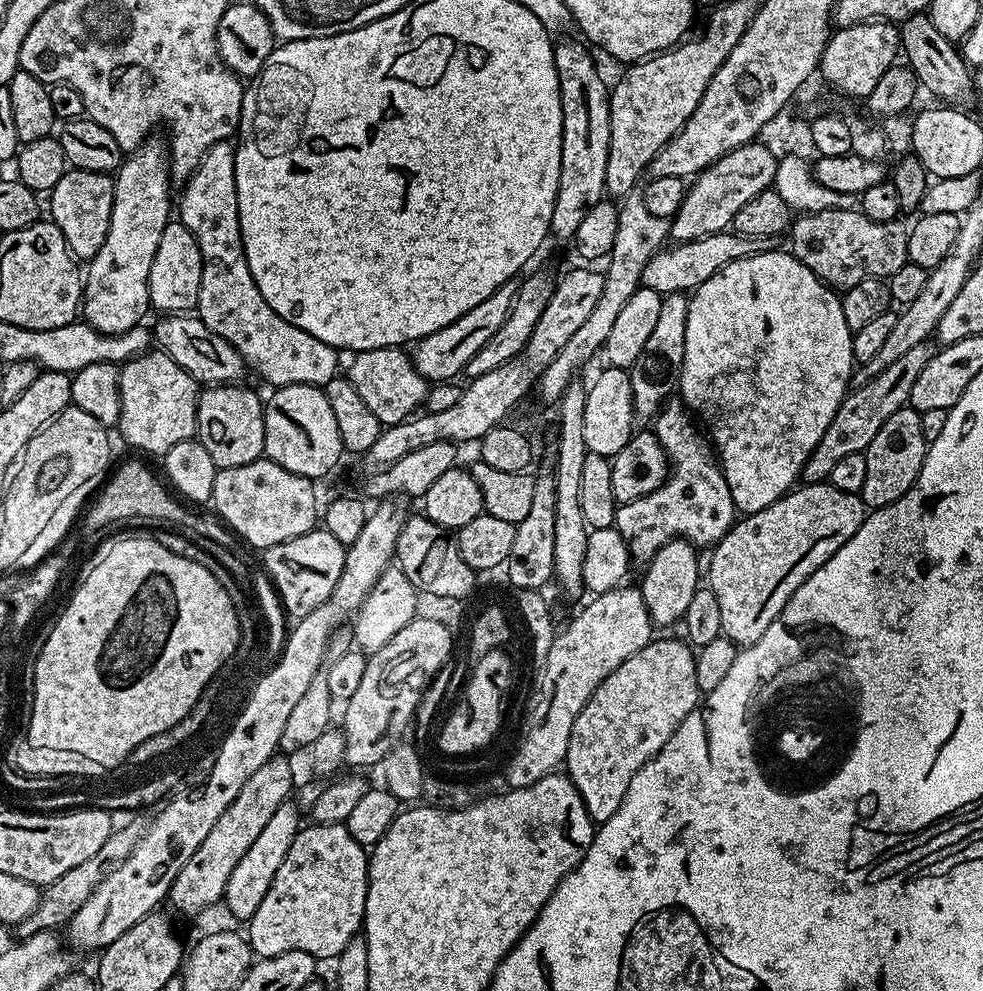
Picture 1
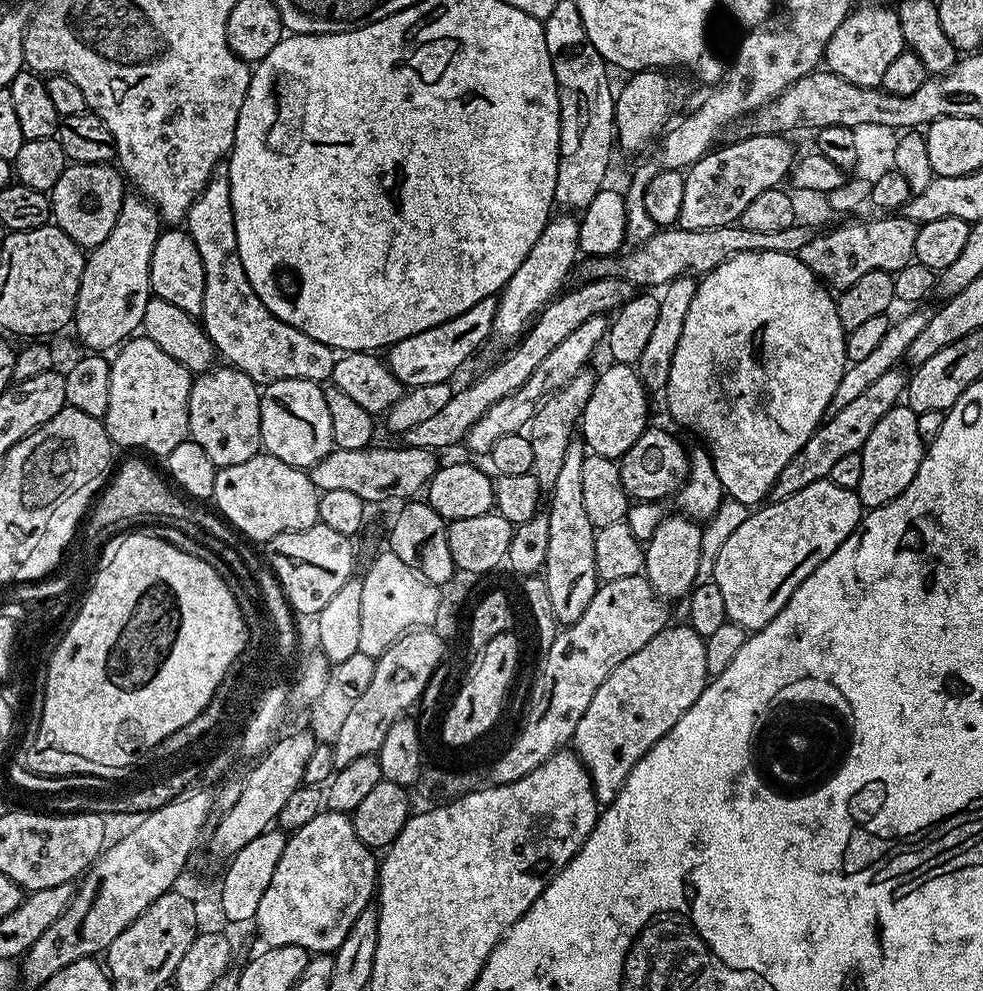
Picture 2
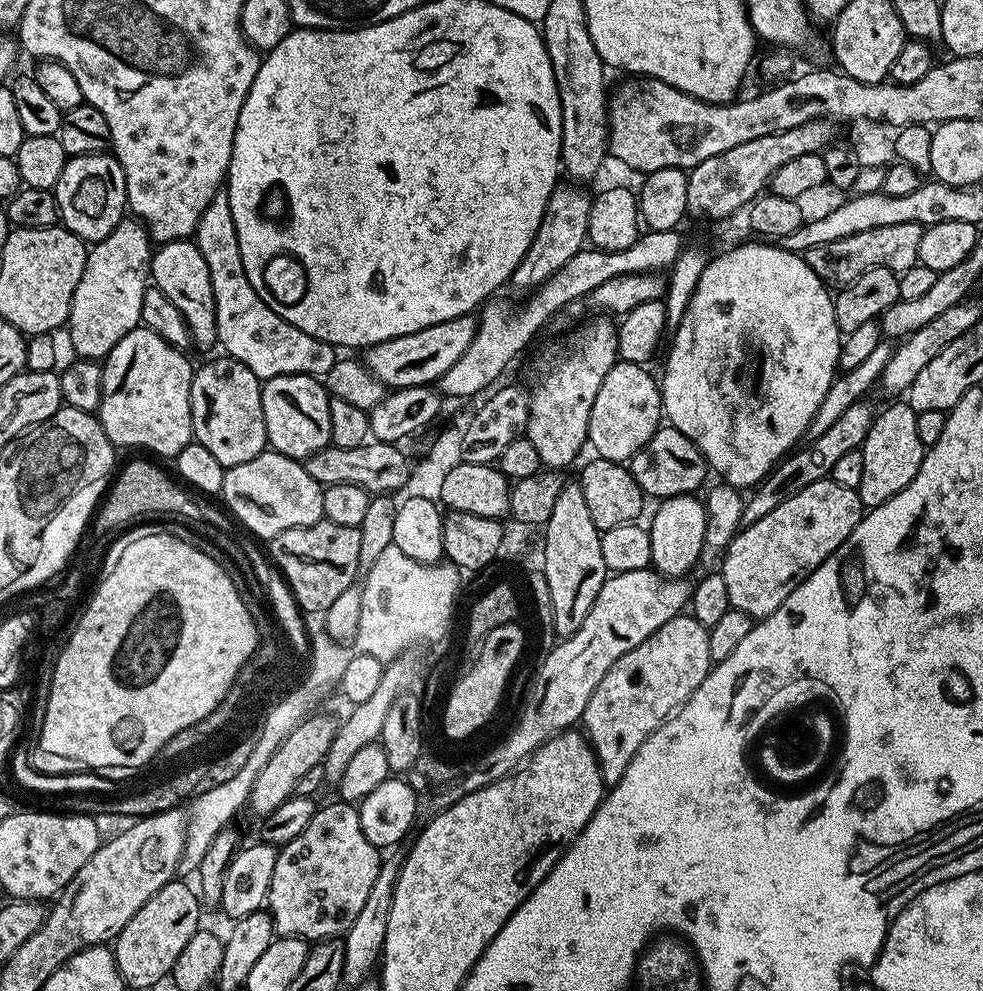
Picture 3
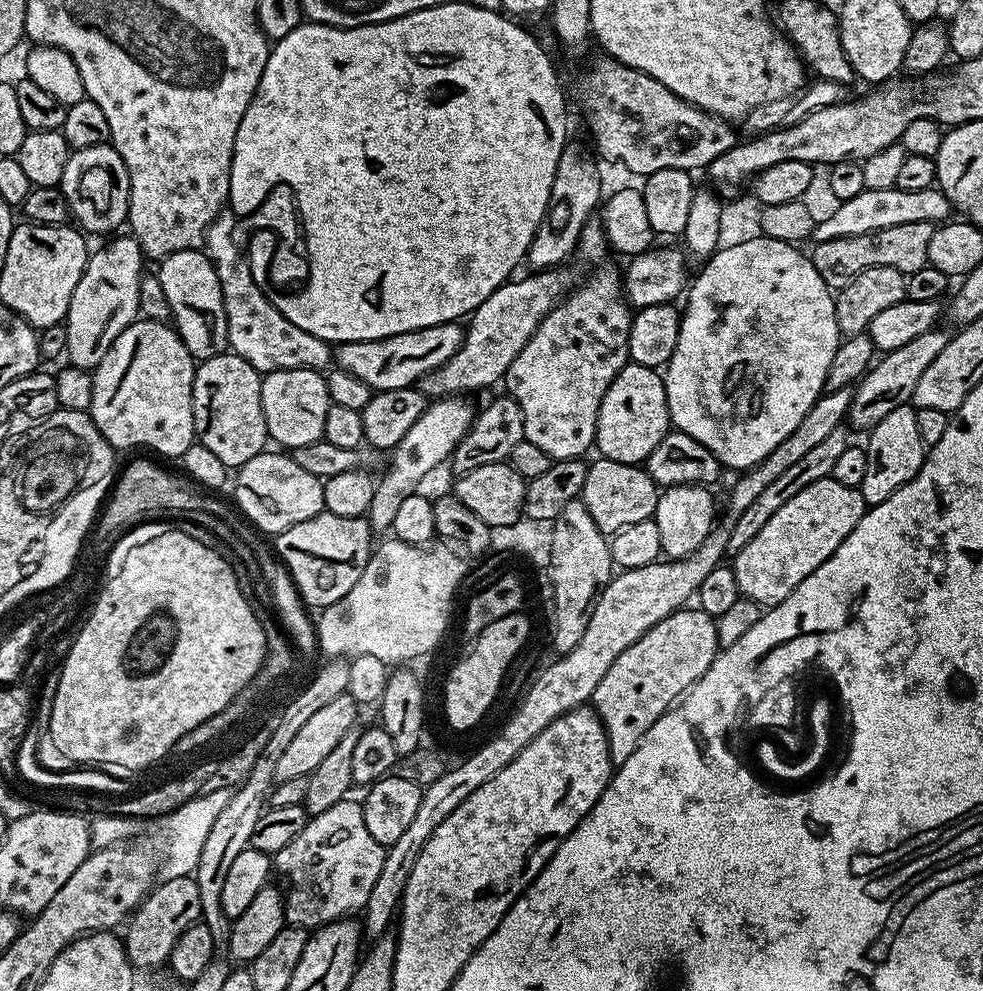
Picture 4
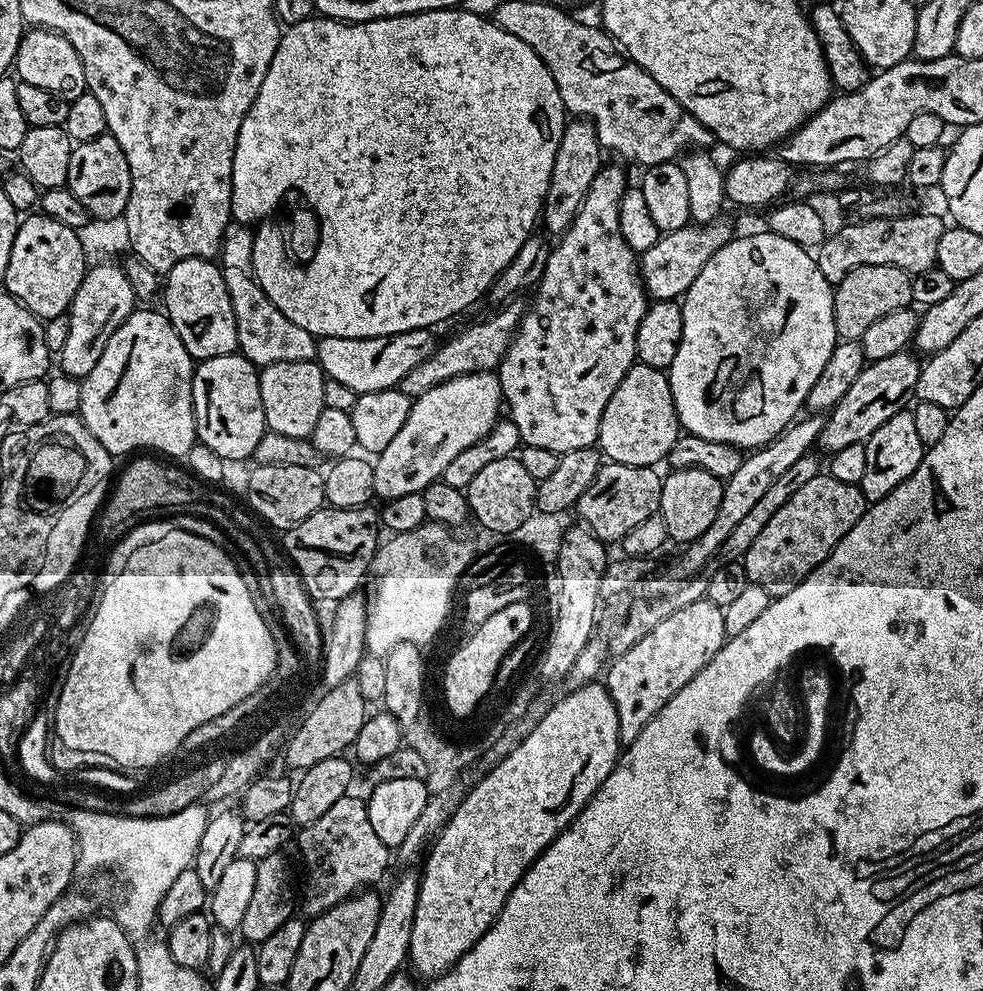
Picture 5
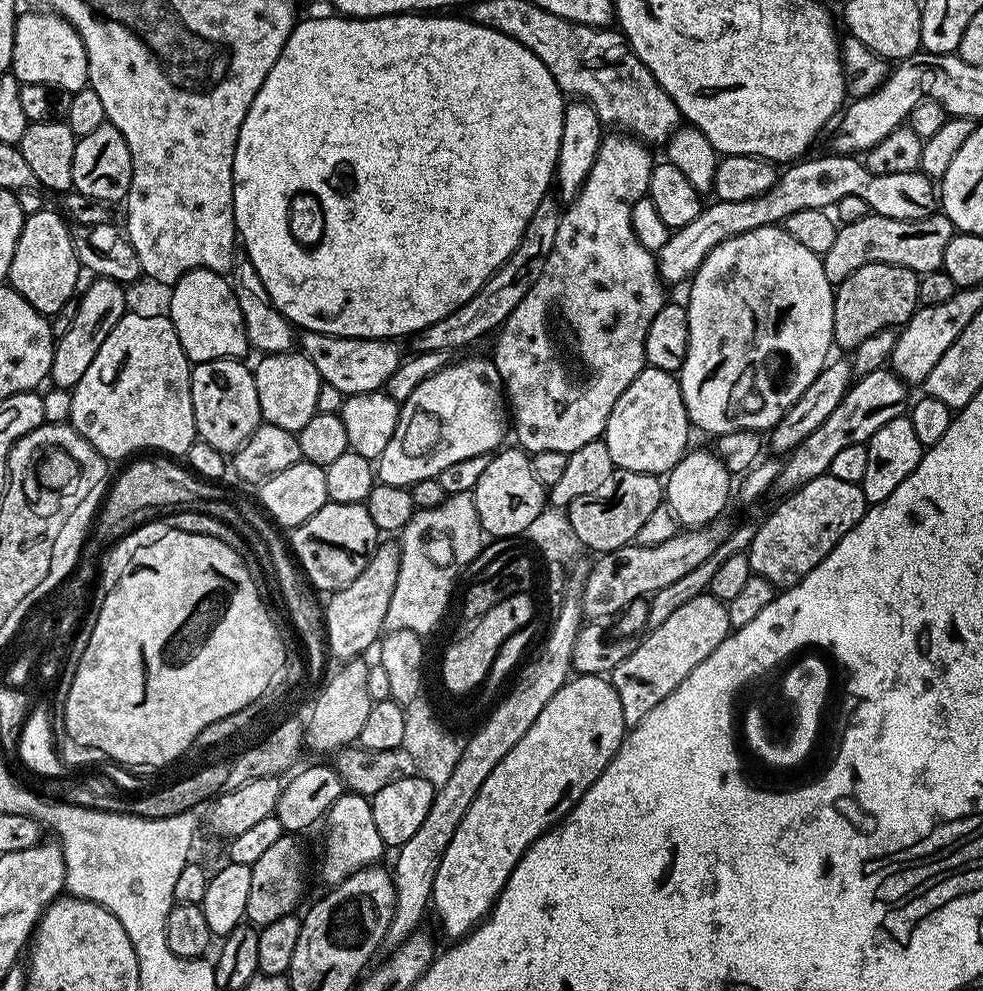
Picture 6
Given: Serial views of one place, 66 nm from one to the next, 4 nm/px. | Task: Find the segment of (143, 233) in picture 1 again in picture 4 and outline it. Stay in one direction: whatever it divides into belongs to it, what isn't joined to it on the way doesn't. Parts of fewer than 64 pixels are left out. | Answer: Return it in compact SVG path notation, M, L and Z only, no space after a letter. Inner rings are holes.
M124 234L121 240L112 240L105 248L91 253L88 265L74 286L74 295L70 298L66 330L66 360L73 368L95 370L98 362L106 358L106 350L137 319L140 312L140 278L145 271L146 257L140 250L140 244L131 235Z

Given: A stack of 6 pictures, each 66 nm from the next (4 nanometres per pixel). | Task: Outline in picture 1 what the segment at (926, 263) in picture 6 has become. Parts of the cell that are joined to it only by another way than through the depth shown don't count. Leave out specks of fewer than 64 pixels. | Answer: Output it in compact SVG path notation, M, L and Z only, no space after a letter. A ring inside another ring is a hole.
M856 208L824 209L821 212L800 214L790 225L792 245L790 251L798 262L802 262L833 290L847 290L858 282L869 278L887 278L894 275L902 266L909 263L908 259L908 230L907 223L900 224L899 219L890 222L874 222L866 218L863 212Z

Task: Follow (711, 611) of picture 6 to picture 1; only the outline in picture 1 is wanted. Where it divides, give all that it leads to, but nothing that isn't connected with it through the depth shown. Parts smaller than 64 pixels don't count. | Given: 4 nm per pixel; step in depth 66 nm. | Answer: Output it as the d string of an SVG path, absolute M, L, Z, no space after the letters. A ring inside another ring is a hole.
M653 638L646 646L642 646L642 650L638 650L638 654L626 658L626 662L622 662L622 666L618 666L618 670L610 673L600 683L598 690L594 690L594 694L586 702L582 714L578 714L578 719L574 722L574 730L570 730L570 746L566 746L566 758L564 759L566 775L574 782L578 794L582 794L582 802L586 806L590 818L597 825L605 824L610 818L610 814L614 814L614 810L618 810L618 806L622 806L622 798L626 798L630 778L634 778L634 774L638 774L638 770L642 770L642 766L646 762L650 762L656 757L658 750L662 750L662 746L666 746L666 742L676 733L682 721L701 703L702 693L696 681L696 652L683 639L680 640Z

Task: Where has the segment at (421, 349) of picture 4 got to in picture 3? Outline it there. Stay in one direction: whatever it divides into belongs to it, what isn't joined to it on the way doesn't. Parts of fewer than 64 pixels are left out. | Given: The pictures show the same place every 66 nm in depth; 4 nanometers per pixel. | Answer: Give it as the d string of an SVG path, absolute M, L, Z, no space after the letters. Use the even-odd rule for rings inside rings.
M469 314L458 318L450 318L450 322L426 326L426 330L418 330L414 334L406 334L398 338L390 338L386 342L371 344L369 348L363 349L364 365L368 367L370 374L374 374L374 378L383 382L385 389L388 390L422 386L423 384L431 385L433 382L439 381L440 376L446 374L446 370L450 370L450 366L454 366L454 362L458 362L458 358L462 358L466 346L470 346L470 342L474 342L477 323L477 317Z

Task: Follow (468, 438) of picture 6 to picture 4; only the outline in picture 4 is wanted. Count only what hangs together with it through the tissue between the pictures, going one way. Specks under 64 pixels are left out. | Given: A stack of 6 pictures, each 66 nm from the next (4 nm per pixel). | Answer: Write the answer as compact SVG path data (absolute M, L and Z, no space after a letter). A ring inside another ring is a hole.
M449 398L447 400L433 400L425 407L424 412L406 430L406 438L398 442L391 449L392 461L388 464L388 473L379 477L374 490L374 502L370 502L370 510L366 517L373 533L384 534L391 529L394 513L398 506L402 506L402 498L413 495L417 491L416 483L424 480L440 463L447 461L458 446L458 442L468 433L474 421L474 409L464 398Z

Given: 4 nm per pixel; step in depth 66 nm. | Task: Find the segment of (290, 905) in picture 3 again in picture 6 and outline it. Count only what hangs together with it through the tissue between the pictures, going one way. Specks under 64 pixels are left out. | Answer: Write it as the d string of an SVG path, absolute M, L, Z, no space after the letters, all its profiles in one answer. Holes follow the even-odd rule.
M345 791L344 795L338 798L338 802L330 806L328 815L322 821L323 828L324 853L320 856L320 876L325 880L325 885L341 884L358 870L373 867L379 861L376 859L386 852L386 845L374 826L371 799L360 796L357 792Z

